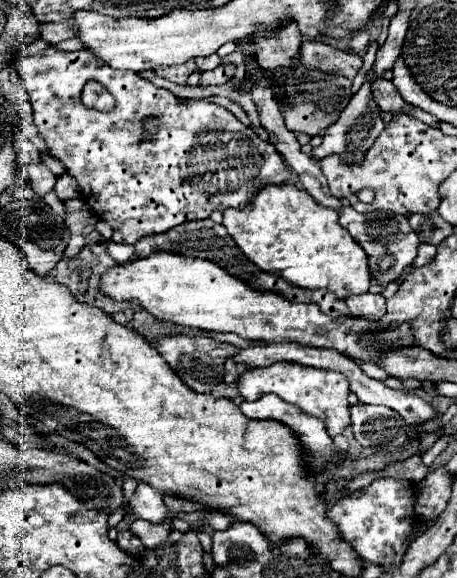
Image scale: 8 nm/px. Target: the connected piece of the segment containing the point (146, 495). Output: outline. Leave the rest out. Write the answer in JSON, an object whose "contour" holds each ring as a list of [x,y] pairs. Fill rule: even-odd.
{"contour":[[[144,482],[136,484],[136,490],[134,490],[134,494],[130,498],[130,508],[132,508],[132,512],[116,526],[118,532],[129,529],[130,522],[137,519],[162,522],[164,518],[172,516],[166,510],[162,494],[156,488],[152,488],[152,486],[144,484]]]}

